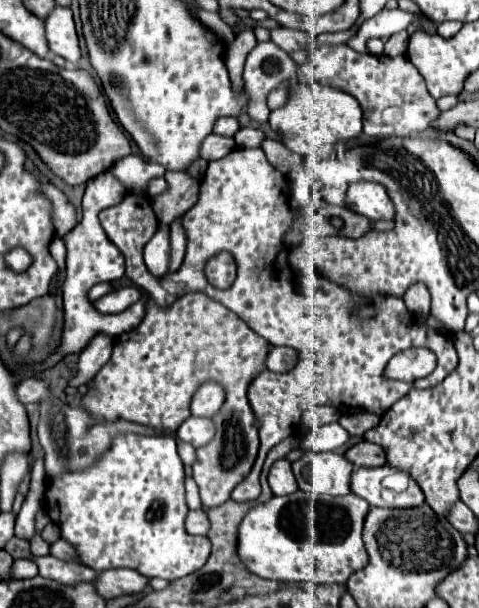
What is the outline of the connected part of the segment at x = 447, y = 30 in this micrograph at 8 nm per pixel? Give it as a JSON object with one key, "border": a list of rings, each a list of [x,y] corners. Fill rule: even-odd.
{"border":[[[445,21],[445,23],[439,23],[439,25],[437,25],[437,31],[439,31],[439,35],[443,35],[443,37],[453,37],[453,35],[461,29],[461,25],[463,25],[463,23],[457,23],[457,21]]]}

